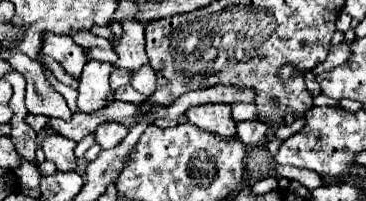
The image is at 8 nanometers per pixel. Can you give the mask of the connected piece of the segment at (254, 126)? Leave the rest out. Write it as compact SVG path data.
M243 121L243 123L237 123L237 137L245 145L253 145L267 135L267 129L269 127L261 121Z

